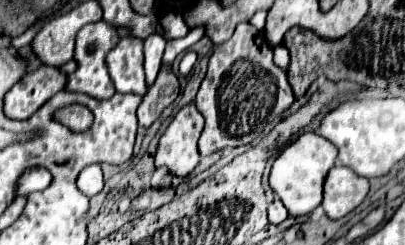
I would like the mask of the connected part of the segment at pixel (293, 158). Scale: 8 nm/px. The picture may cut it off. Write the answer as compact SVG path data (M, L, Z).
M302 133L290 145L286 145L284 151L276 157L270 171L270 187L274 189L274 193L284 203L284 207L292 217L304 217L322 203L324 179L330 167L334 167L336 153L338 153L336 147L328 139L314 133Z

